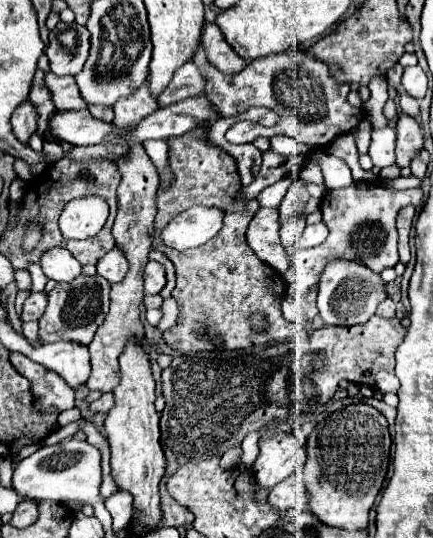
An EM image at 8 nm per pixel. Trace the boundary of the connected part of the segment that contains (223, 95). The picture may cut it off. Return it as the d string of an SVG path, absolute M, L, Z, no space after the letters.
M298 47L278 55L268 55L252 61L238 75L224 75L216 67L206 69L206 97L222 109L222 117L232 117L246 113L252 107L266 107L280 115L280 123L274 127L262 127L258 123L240 121L228 133L226 139L230 143L250 143L256 137L272 137L272 135L290 135L300 143L310 145L312 149L324 149L338 135L348 133L358 127L364 113L358 107L348 103L348 85L338 85L330 75L326 65L308 57Z

